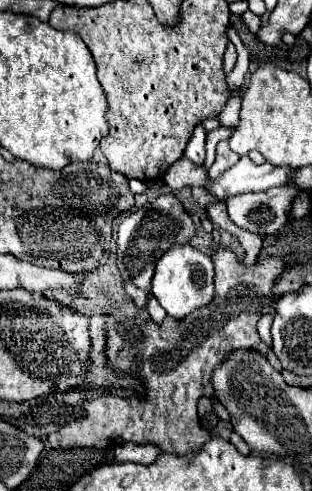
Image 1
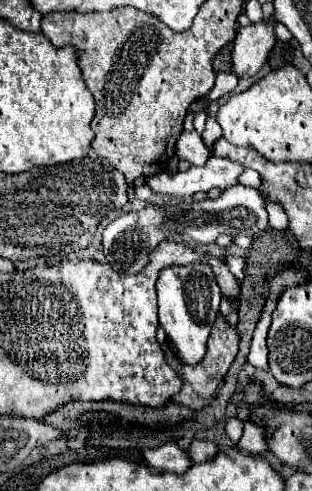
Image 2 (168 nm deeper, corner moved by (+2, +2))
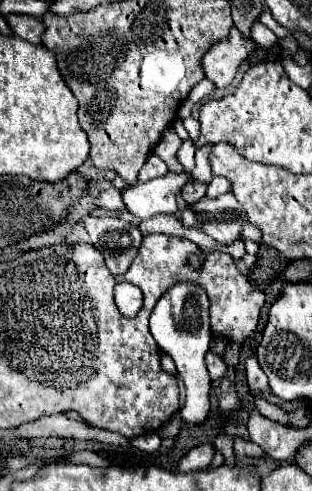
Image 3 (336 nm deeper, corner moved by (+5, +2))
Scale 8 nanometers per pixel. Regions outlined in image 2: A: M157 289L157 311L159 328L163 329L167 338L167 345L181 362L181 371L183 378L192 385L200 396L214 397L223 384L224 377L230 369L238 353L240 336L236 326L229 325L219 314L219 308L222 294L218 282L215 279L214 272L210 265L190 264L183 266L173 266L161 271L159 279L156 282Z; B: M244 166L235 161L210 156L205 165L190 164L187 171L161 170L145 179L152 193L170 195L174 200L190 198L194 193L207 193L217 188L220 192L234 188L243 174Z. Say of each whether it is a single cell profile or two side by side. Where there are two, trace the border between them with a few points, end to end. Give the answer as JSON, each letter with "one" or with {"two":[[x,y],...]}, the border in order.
{"A":{"two":[[218,313],[210,329],[206,352],[201,360],[192,365],[181,363]]},"B":"one"}

